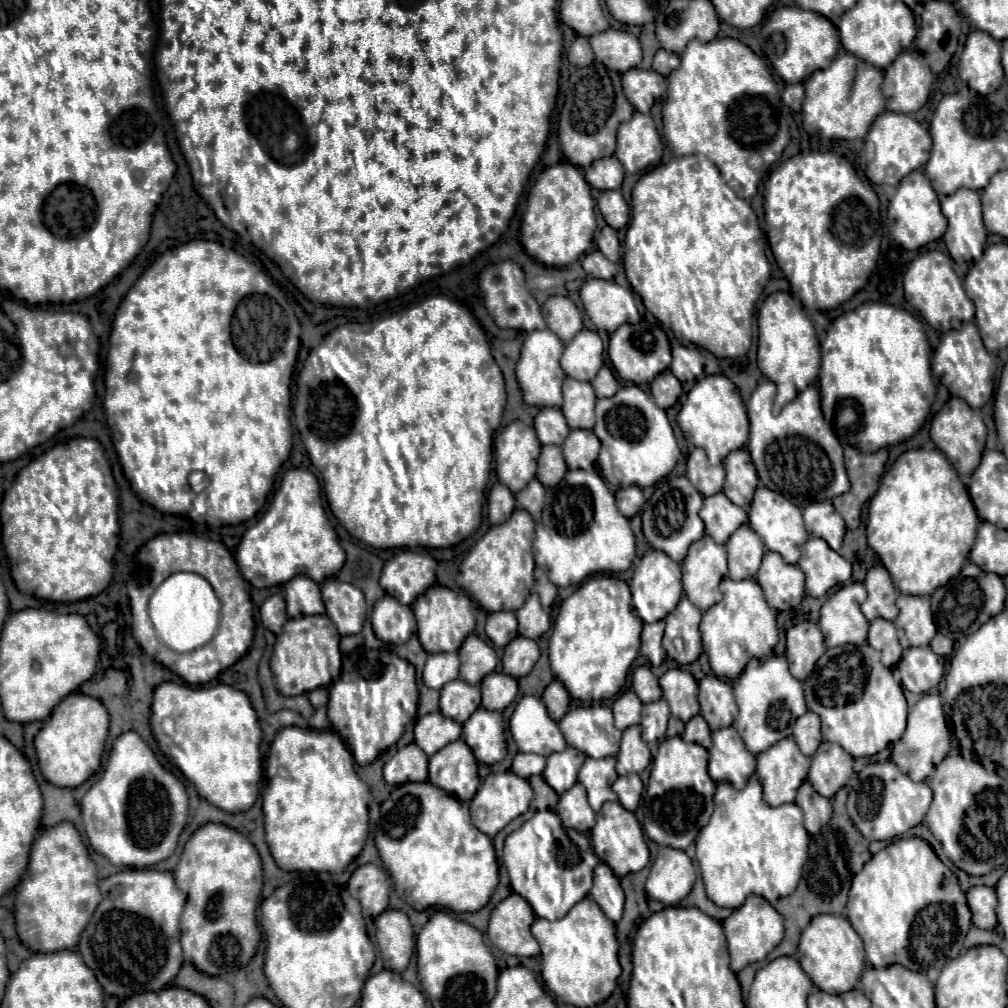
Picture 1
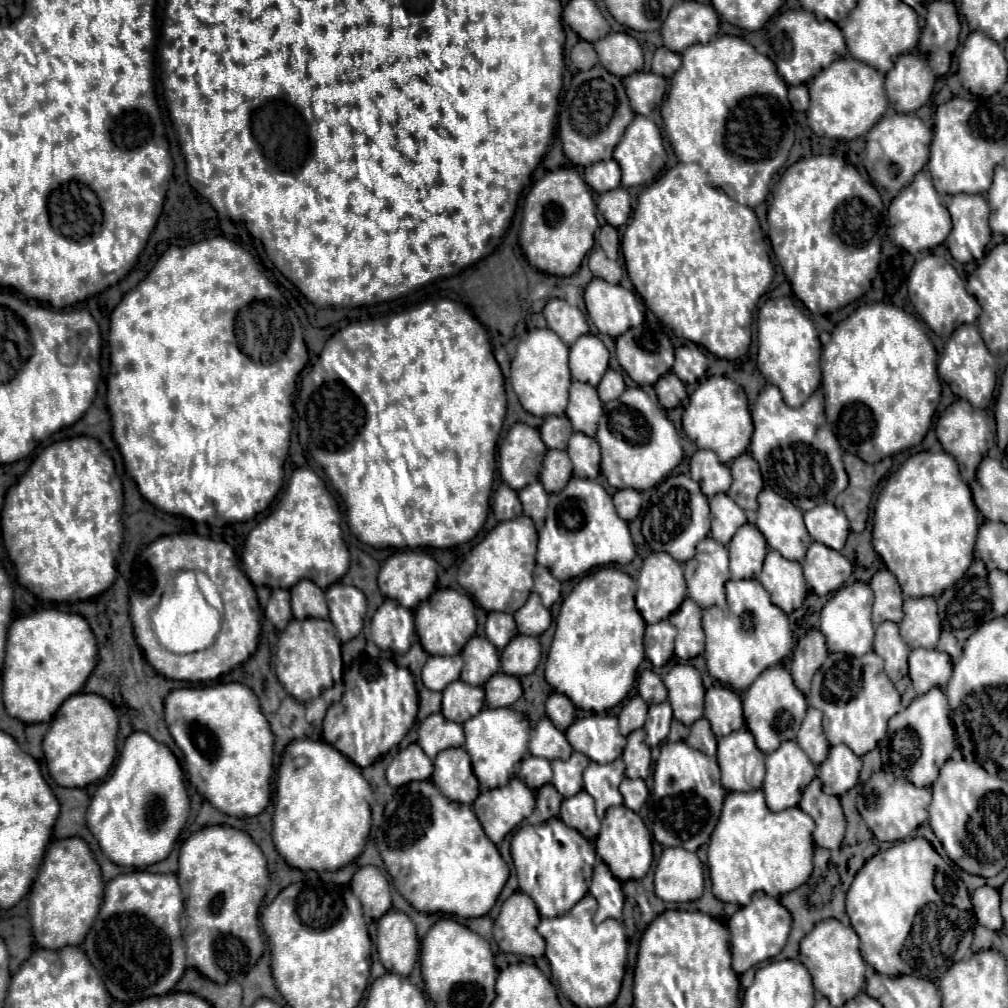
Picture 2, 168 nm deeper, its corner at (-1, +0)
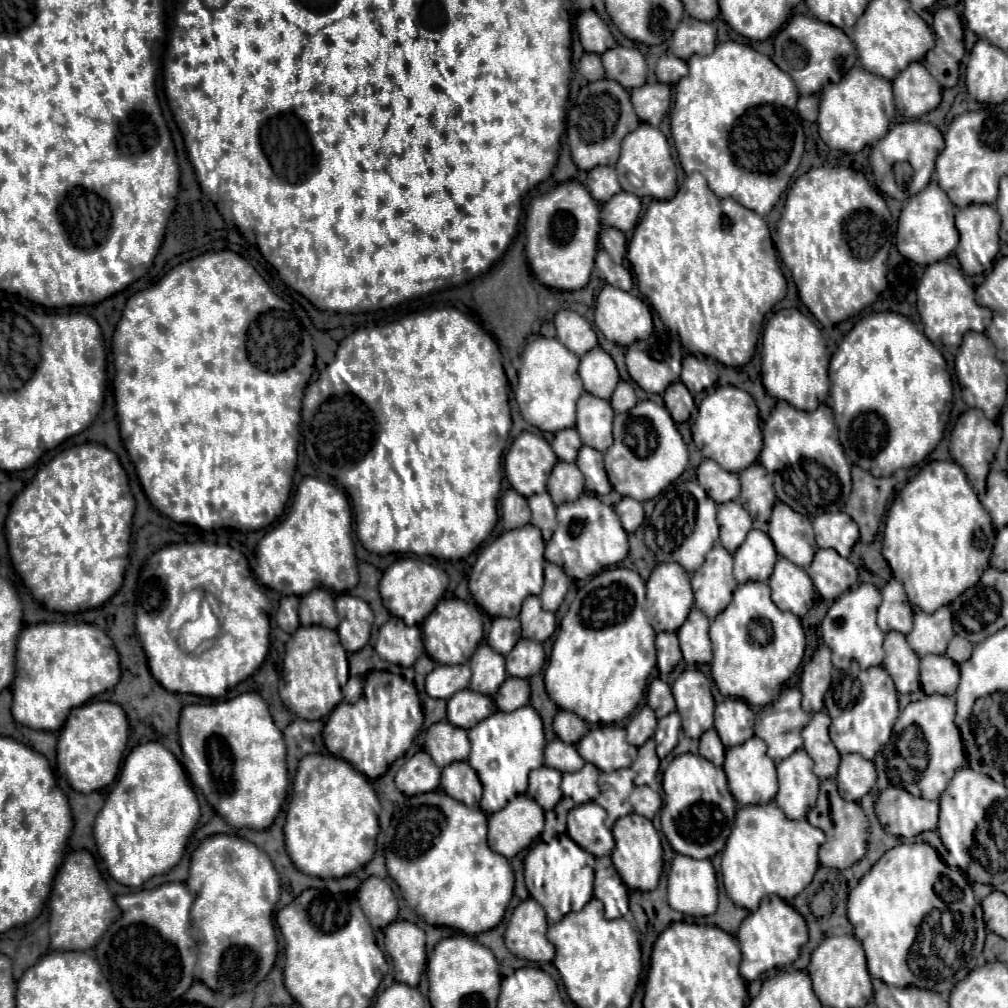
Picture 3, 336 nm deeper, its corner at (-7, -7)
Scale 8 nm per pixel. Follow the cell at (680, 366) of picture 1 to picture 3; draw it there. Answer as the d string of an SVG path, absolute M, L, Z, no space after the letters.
M688 355L682 361L680 381L688 387L688 391L692 391L692 395L714 387L716 379L718 379L718 375L714 373L714 370L707 363L707 361L699 360L692 357L692 355Z

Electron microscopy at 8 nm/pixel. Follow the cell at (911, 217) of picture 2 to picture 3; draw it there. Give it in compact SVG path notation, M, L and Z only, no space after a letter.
M930 181L928 187L906 203L906 207L900 213L898 219L898 231L896 231L896 247L902 257L918 263L918 265L930 265L936 261L944 261L958 243L956 225L954 225L954 205L944 195L944 191L938 187L936 181Z

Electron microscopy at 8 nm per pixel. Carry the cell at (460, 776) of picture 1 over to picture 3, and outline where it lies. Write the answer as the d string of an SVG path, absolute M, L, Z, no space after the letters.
M456 761L442 769L442 789L468 807L478 807L482 797L482 783L466 761Z

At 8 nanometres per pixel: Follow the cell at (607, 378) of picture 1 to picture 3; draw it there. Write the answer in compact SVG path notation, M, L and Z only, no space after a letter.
M620 381L614 395L612 395L612 399L610 399L612 409L616 413L624 413L624 411L630 411L636 403L638 403L638 399L636 399L636 393L634 393L632 385L626 383L626 381Z

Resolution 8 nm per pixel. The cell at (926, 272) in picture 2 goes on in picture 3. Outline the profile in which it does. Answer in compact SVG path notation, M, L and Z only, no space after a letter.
M932 263L926 267L918 285L918 311L924 325L924 335L938 348L958 347L966 331L986 331L992 319L990 309L982 309L974 301L974 287L970 287L956 267L950 263Z

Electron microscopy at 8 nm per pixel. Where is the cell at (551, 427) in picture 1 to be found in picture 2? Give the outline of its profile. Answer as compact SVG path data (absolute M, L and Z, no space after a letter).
M546 416L540 426L542 442L548 448L564 450L570 434L572 434L572 424L570 424L570 420L566 420L566 416Z

